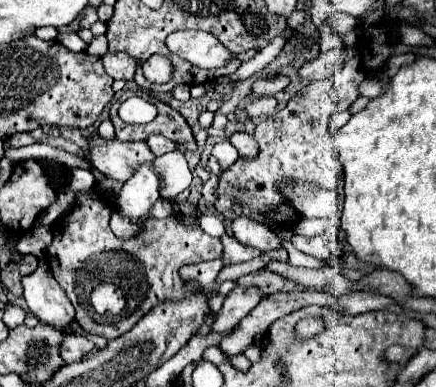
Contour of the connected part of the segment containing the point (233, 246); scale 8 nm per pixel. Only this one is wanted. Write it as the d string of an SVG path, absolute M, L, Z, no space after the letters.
M225 234L220 239L223 245L223 257L225 261L231 261L231 263L243 263L243 261L251 261L255 259L261 251L253 249L253 247L245 247L241 243L237 243L233 237Z

